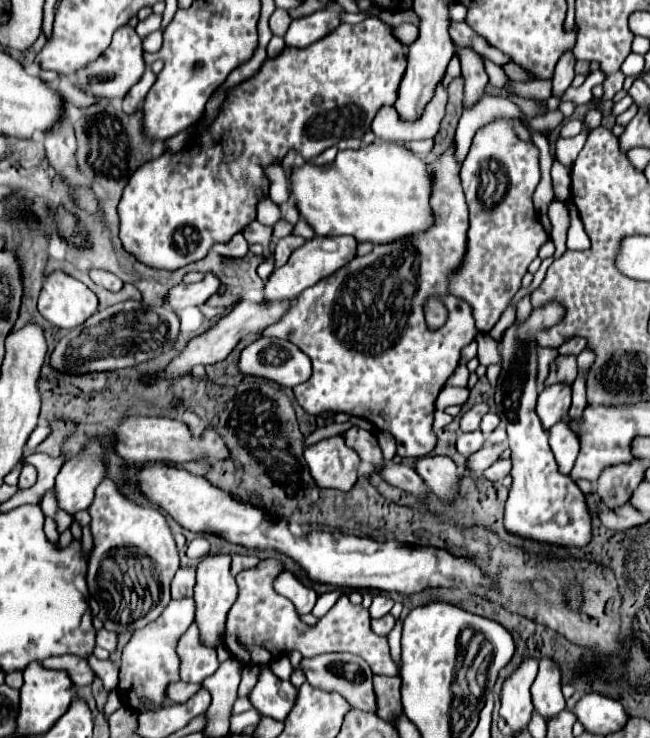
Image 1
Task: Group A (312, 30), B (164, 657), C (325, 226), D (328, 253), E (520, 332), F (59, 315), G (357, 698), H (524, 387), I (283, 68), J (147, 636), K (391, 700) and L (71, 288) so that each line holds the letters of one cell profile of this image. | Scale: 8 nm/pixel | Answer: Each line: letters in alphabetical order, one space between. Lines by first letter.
A
B J
C
D
E H
F L
G
I
K

